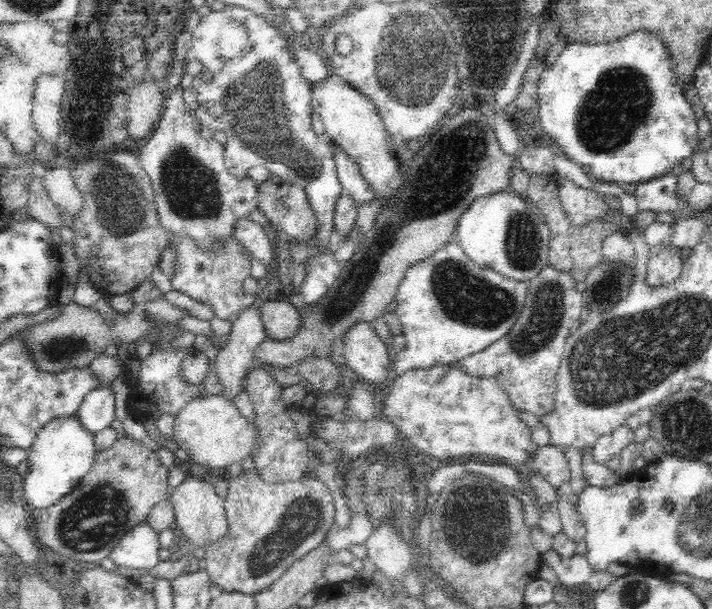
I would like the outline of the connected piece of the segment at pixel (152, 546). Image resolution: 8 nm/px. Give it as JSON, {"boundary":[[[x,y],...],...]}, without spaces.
{"boundary":[[[144,520],[138,526],[134,526],[128,534],[124,534],[116,550],[112,550],[110,558],[116,566],[136,568],[144,574],[152,572],[152,568],[160,562],[158,552],[162,546],[158,542],[158,536],[160,534],[150,528],[148,520]]]}

